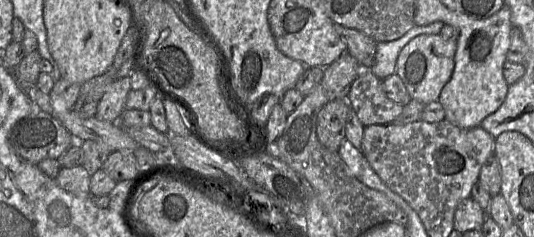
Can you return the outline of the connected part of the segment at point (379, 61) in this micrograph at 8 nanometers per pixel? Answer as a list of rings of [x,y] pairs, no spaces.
[[[433,22],[427,26],[414,25],[404,36],[397,40],[377,43],[375,62],[370,70],[380,80],[395,74],[397,59],[403,47],[413,38],[422,34],[440,35],[443,26],[443,22]]]

